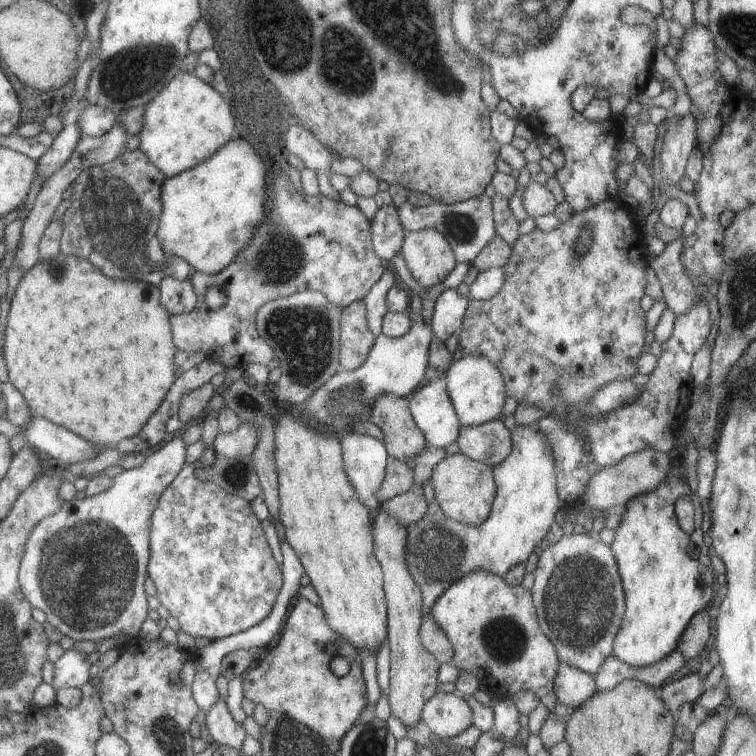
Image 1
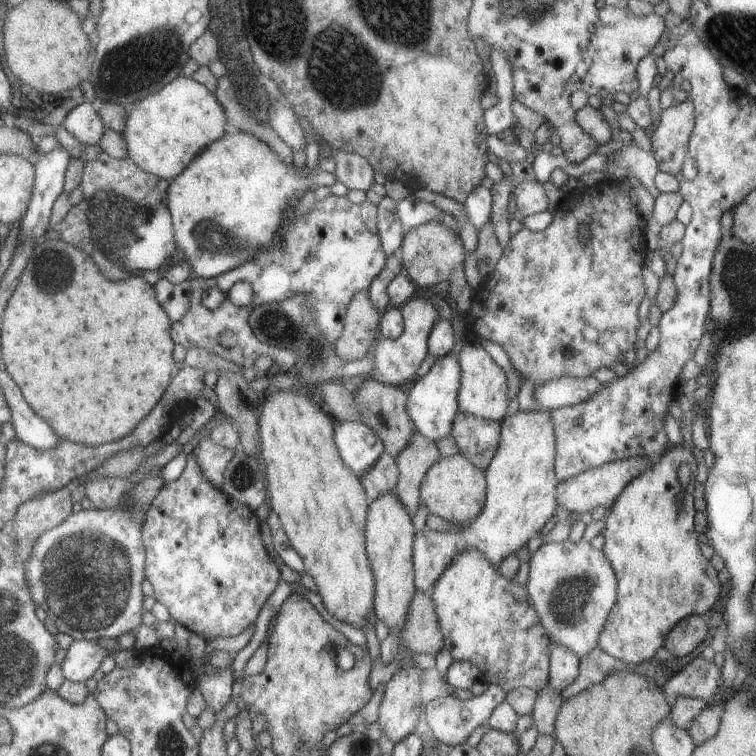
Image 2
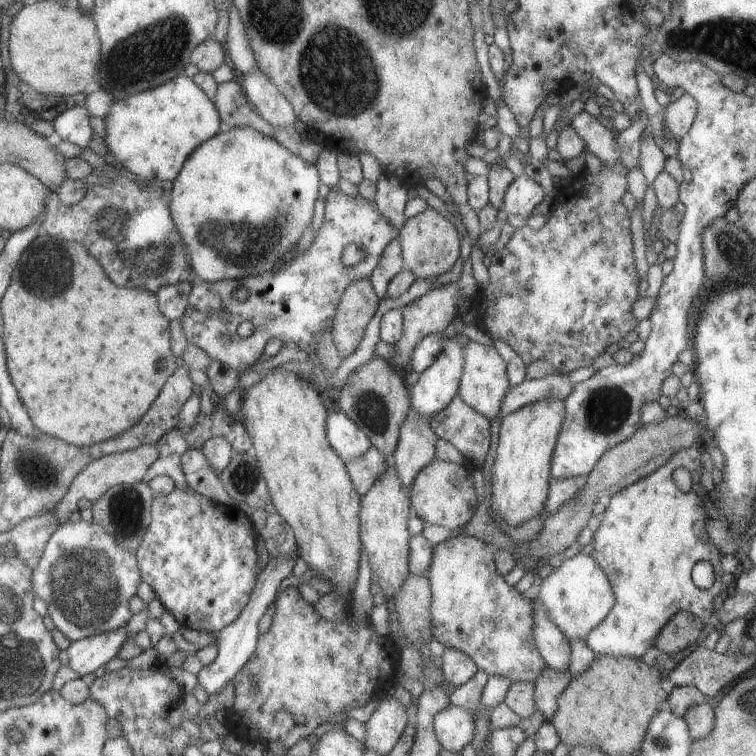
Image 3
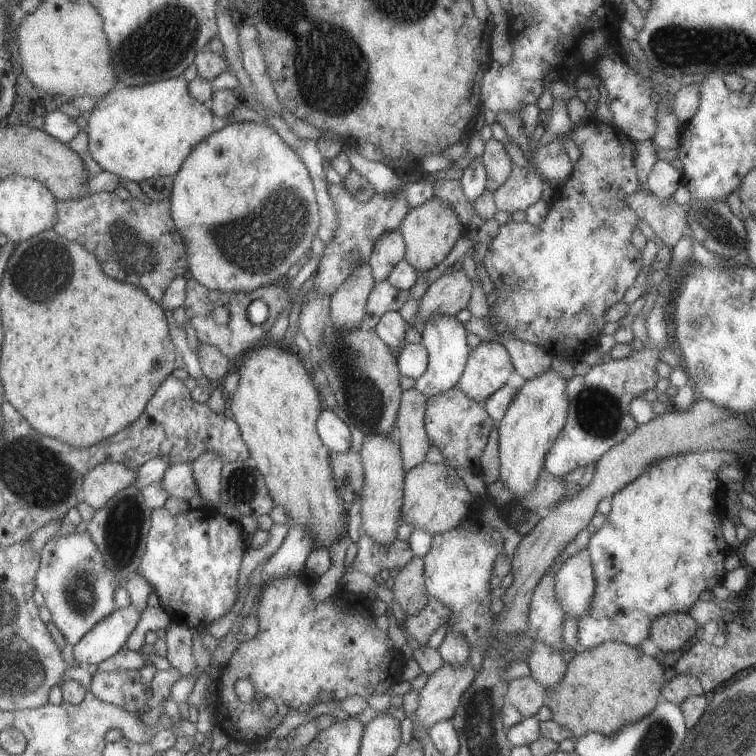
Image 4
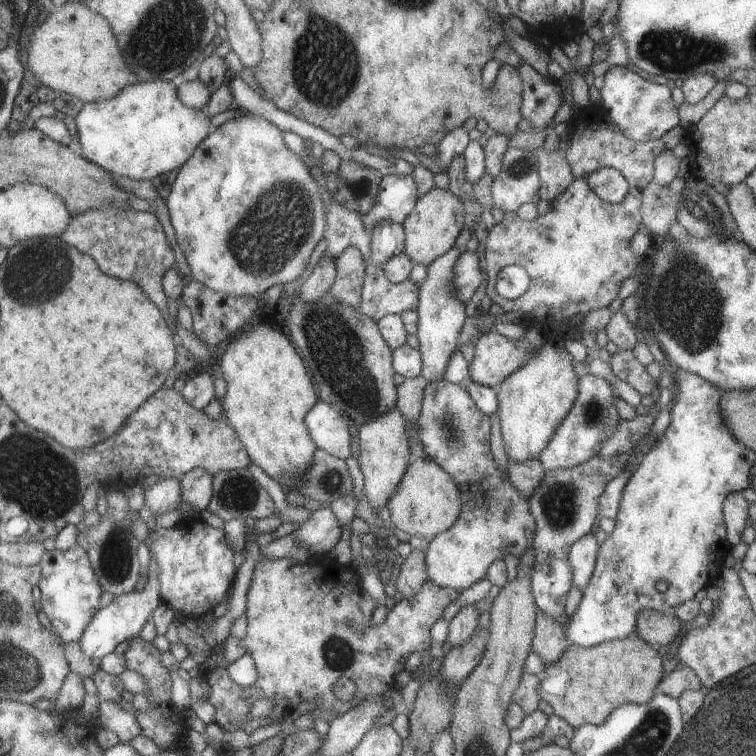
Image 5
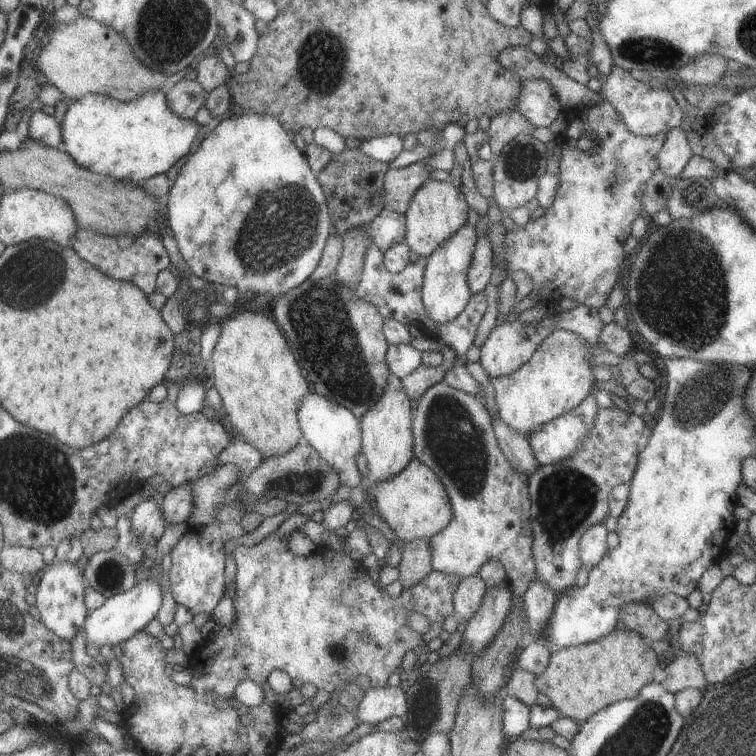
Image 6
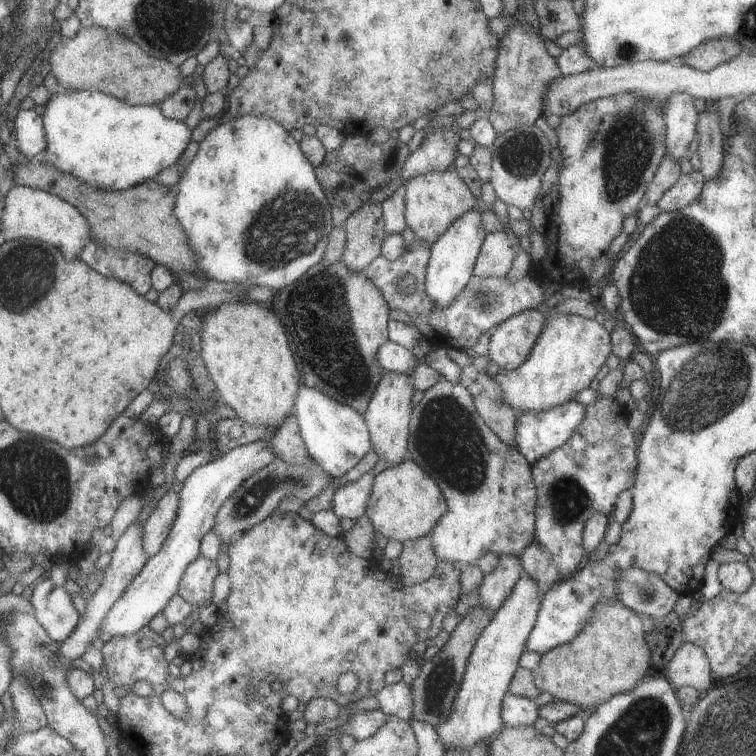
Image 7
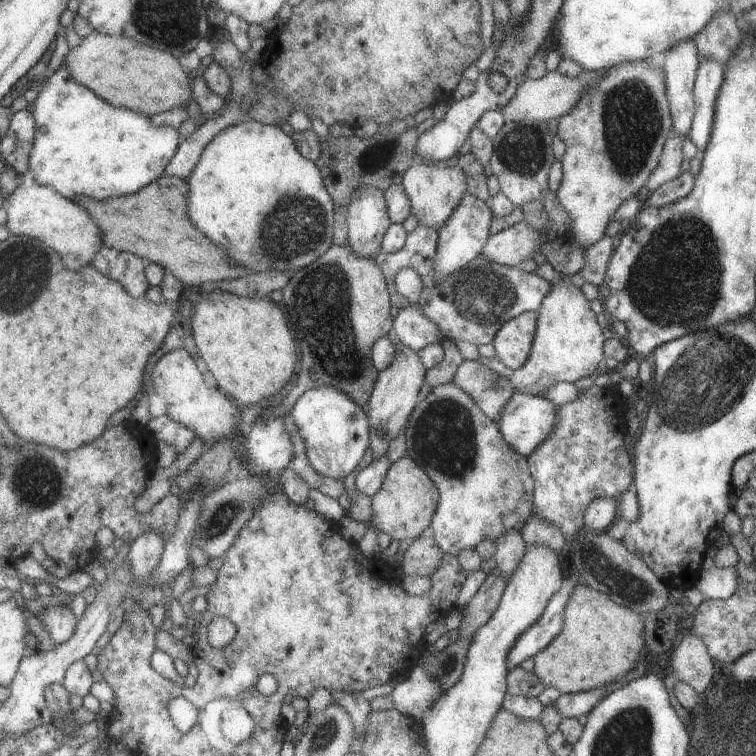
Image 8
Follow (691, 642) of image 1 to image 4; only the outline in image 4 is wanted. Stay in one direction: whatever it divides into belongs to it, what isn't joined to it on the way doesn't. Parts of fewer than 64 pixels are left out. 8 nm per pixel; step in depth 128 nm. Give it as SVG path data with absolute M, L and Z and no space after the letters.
M672 612L651 622L649 639L659 650L669 652L681 648L698 627L699 624L688 613Z

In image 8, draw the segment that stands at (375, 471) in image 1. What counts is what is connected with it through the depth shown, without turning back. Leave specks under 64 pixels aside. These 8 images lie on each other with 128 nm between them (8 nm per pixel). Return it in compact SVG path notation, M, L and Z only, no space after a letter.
M332 386L306 389L297 398L290 414L305 444L309 463L318 474L343 480L358 466L370 446L371 426L367 413L366 408Z

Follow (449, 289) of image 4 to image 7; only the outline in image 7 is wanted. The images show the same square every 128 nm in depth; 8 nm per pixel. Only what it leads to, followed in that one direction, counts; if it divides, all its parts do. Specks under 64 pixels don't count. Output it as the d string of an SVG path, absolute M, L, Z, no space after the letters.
M502 229L495 233L487 233L473 273L486 279L507 275L518 254L518 246L520 239L512 231Z

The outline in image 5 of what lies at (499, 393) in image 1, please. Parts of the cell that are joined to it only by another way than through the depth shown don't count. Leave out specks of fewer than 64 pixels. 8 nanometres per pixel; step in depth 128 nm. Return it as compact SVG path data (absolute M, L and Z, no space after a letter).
M536 326L525 327L525 337L520 341L512 341L500 335L498 331L491 330L489 333L482 334L479 341L476 343L475 358L470 363L470 379L476 382L488 385L489 387L497 388L510 373L518 370L525 362L534 354L534 351L539 349L546 341L544 333Z

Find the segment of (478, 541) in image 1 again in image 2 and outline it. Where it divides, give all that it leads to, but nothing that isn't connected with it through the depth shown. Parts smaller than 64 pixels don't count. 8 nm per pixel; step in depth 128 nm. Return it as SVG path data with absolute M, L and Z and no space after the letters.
M518 411L501 420L500 442L496 454L492 457L485 470L487 478L487 493L485 508L460 532L441 533L429 530L427 527L415 534L413 548L413 565L415 568L415 585L417 589L432 592L433 584L441 572L451 563L452 558L464 549L477 548L488 557L488 560L498 568L505 556L516 553L523 544L534 536L541 536L552 524L555 518L557 504L558 477L555 473L555 430L549 411Z

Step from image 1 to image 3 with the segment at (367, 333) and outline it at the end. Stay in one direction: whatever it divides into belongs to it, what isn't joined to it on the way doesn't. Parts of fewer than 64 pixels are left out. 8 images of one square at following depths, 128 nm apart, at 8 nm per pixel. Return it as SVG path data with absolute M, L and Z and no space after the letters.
M369 278L352 281L344 289L331 330L342 358L347 358L356 350L380 300Z

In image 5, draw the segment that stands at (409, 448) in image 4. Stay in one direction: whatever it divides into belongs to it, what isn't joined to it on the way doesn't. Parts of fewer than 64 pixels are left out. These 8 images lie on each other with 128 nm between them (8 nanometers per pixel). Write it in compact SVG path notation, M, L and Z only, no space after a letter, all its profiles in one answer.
M420 374L414 378L405 379L397 386L397 401L395 404L400 409L401 415L404 415L408 434L411 422L418 420L420 416L423 394L428 383L429 380L426 380Z

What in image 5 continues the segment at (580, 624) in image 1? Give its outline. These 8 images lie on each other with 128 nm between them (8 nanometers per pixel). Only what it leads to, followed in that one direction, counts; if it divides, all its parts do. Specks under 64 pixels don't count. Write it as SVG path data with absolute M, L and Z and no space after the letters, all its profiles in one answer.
M595 532L586 533L572 544L568 560L573 574L573 585L582 590L586 588L593 575L599 550L600 544L598 544Z

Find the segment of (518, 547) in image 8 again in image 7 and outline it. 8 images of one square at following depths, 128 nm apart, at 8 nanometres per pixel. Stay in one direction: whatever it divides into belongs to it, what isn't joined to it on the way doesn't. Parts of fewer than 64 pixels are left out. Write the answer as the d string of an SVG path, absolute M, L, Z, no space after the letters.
M502 555L496 568L484 575L480 587L480 603L493 614L499 610L499 606L508 598L522 576L524 570L519 558L516 555Z

